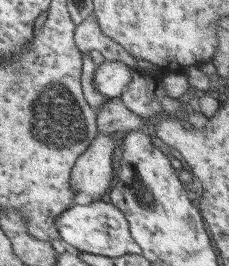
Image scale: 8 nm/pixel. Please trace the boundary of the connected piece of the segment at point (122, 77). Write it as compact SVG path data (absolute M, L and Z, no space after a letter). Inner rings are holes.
M106 61L95 68L92 86L100 95L111 99L118 98L131 80L132 68L120 61Z

